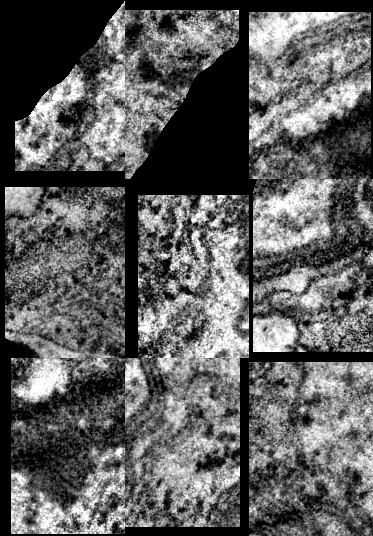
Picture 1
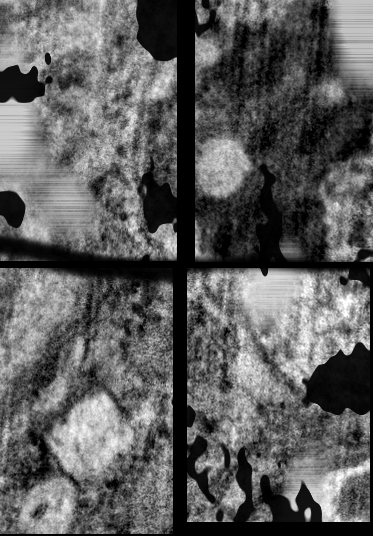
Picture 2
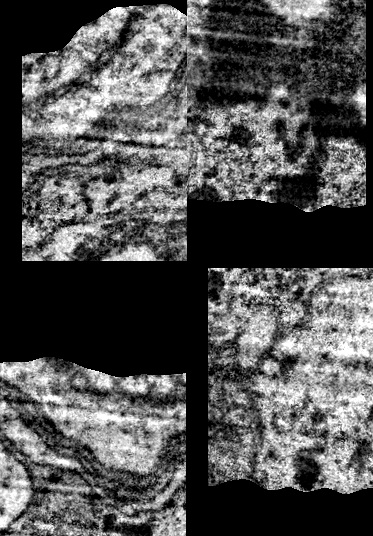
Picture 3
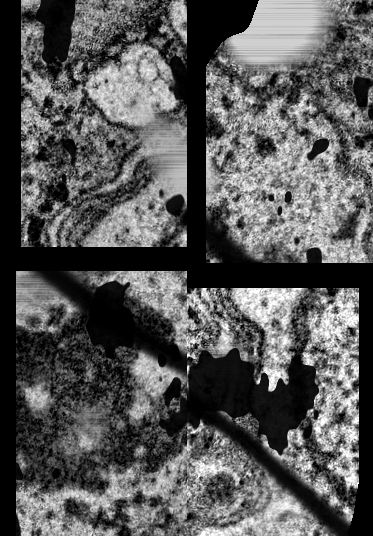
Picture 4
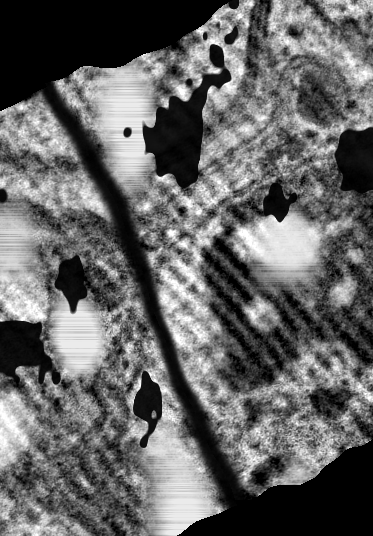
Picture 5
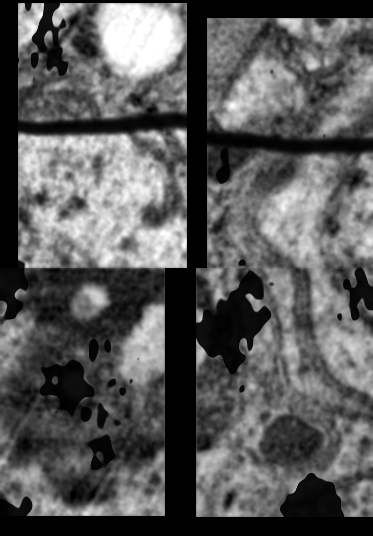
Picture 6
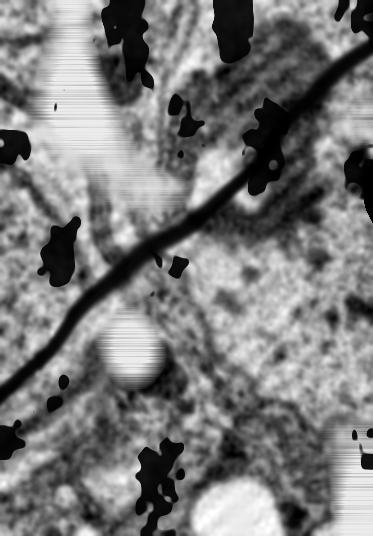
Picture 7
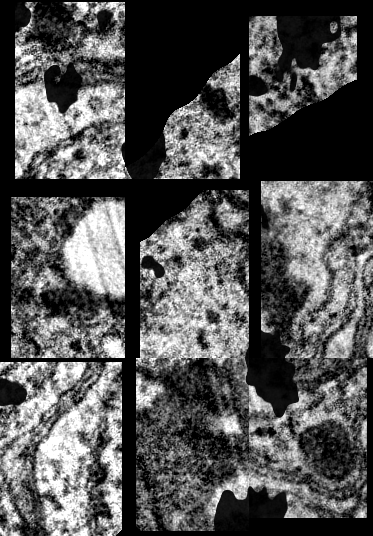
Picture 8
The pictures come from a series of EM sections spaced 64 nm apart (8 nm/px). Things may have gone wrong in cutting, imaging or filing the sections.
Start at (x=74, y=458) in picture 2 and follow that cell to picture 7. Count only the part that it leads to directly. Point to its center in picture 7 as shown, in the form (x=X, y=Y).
(x=115, y=485)

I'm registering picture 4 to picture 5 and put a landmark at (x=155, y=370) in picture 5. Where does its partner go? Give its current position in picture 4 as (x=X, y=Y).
(x=332, y=164)

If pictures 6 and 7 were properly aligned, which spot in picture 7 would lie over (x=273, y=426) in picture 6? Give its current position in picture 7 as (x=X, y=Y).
(x=131, y=94)

